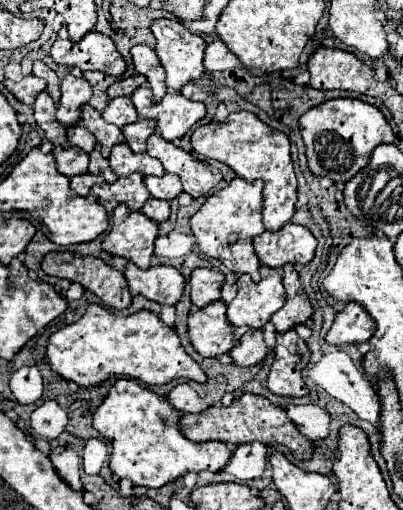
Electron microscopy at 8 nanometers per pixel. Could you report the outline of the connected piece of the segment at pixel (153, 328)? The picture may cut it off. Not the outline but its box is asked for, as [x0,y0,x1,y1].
[46,304,206,386]

